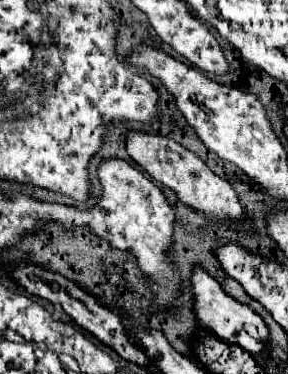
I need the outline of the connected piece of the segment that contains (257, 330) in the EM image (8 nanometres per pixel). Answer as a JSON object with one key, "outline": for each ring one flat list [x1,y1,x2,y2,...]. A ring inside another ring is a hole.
{"outline":[[201,267,193,269,191,281,193,281,193,299,195,299,197,317,201,319,201,323,205,327,209,327,209,331,213,331,221,341,239,345,241,349,245,349,251,355,257,355,265,349,265,341,269,339,269,329,267,329,265,321,261,319,261,315,257,315,251,307,229,297,221,289,221,285,213,277,209,277,209,273,203,271]]}

